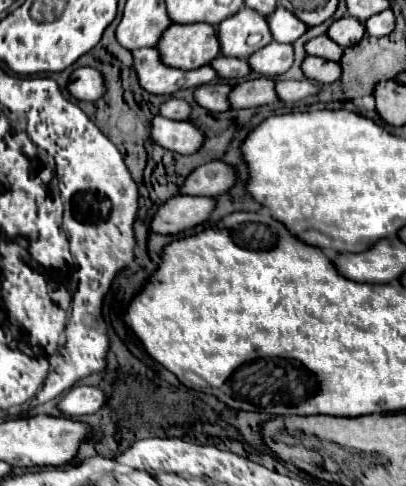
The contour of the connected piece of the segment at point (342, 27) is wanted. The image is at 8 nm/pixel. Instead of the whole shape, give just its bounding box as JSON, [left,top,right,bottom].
[327,16,365,48]

